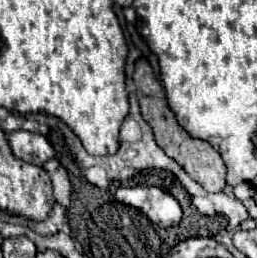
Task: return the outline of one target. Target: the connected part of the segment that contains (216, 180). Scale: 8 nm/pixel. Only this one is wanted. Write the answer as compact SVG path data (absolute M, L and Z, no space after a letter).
M139 59L135 63L135 71L133 71L133 81L137 85L137 99L139 99L139 107L141 107L141 115L143 119L149 123L149 127L153 129L153 137L157 141L157 145L165 151L167 157L171 157L175 163L179 163L185 173L195 179L205 191L209 193L219 193L227 187L227 169L225 169L225 163L221 159L221 155L207 143L207 141L201 141L201 139L193 139L191 135L187 135L175 121L169 105L167 105L167 99L165 99L165 93L163 93L163 87L161 83L157 81L151 65L145 61L145 59Z

